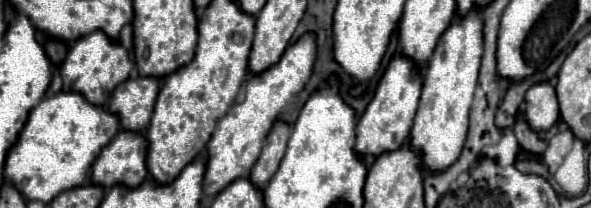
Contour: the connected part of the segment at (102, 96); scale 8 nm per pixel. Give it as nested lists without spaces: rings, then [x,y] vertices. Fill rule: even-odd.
[[[94,31],[78,39],[72,45],[68,57],[64,59],[60,67],[60,75],[64,83],[62,91],[82,91],[82,95],[86,95],[90,103],[98,103],[98,107],[104,107],[110,99],[110,91],[114,91],[118,83],[124,83],[130,71],[132,71],[132,61],[128,57],[128,51],[118,41],[112,41],[106,33]]]

